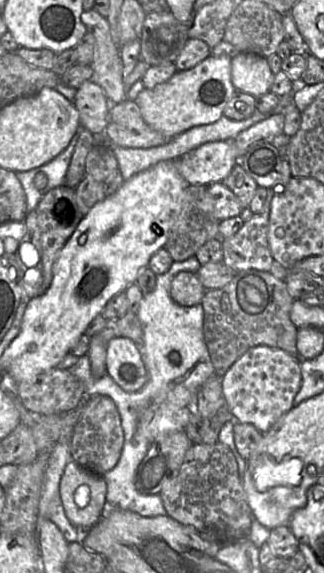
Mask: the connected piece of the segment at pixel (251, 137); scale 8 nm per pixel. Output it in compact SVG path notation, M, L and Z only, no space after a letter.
M270 113L264 120L240 132L234 138L234 143L238 154L242 156L252 144L258 141L271 144L272 140L281 135L284 135L284 116L282 113Z

